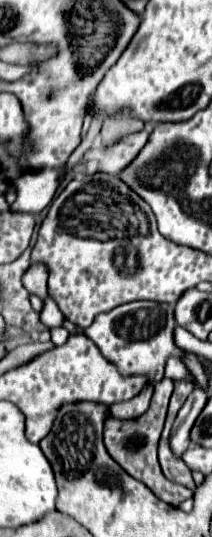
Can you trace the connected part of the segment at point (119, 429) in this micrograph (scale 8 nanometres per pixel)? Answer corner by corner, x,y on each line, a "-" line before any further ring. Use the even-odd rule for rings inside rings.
162,378
162,382
154,384
154,396
152,396
150,408
140,418
120,420
120,418
108,416
104,420
104,444
106,444
106,450
110,452
110,456
128,474
132,474
136,480
144,482
160,500
164,500
166,504
182,504
182,500
185,501
193,497
193,492
184,486
180,486
180,484
166,480
158,461
158,443
166,420
170,394
172,394
172,380
-
150,454
154,454
154,458
146,458

